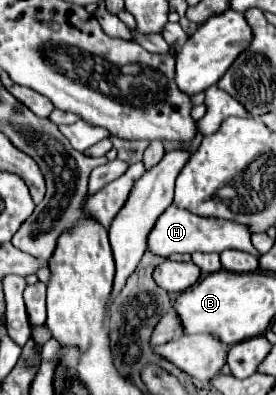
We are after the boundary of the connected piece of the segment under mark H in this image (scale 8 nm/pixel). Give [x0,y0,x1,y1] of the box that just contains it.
[148,207,259,259]

